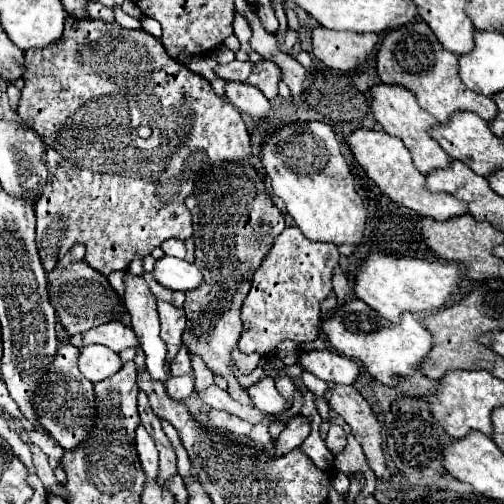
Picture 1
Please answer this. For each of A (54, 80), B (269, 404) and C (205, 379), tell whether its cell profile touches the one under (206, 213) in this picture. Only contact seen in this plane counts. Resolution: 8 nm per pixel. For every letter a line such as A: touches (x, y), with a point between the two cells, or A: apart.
A: touches (193, 187)
B: touches (249, 396)
C: touches (203, 362)

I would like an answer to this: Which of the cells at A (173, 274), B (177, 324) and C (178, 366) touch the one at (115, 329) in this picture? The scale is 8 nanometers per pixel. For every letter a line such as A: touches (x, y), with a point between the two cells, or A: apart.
A: apart
B: apart
C: apart

